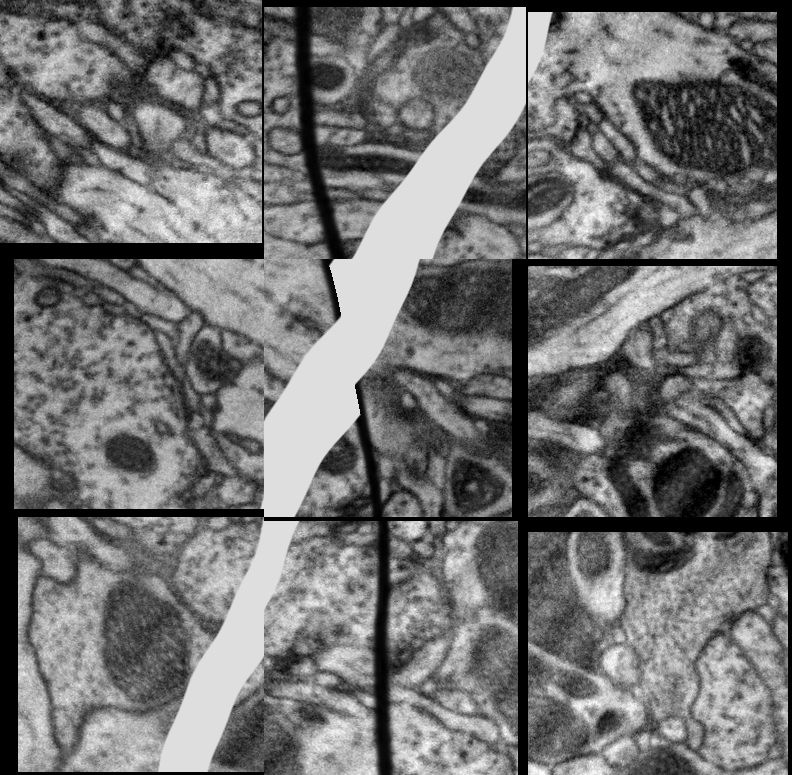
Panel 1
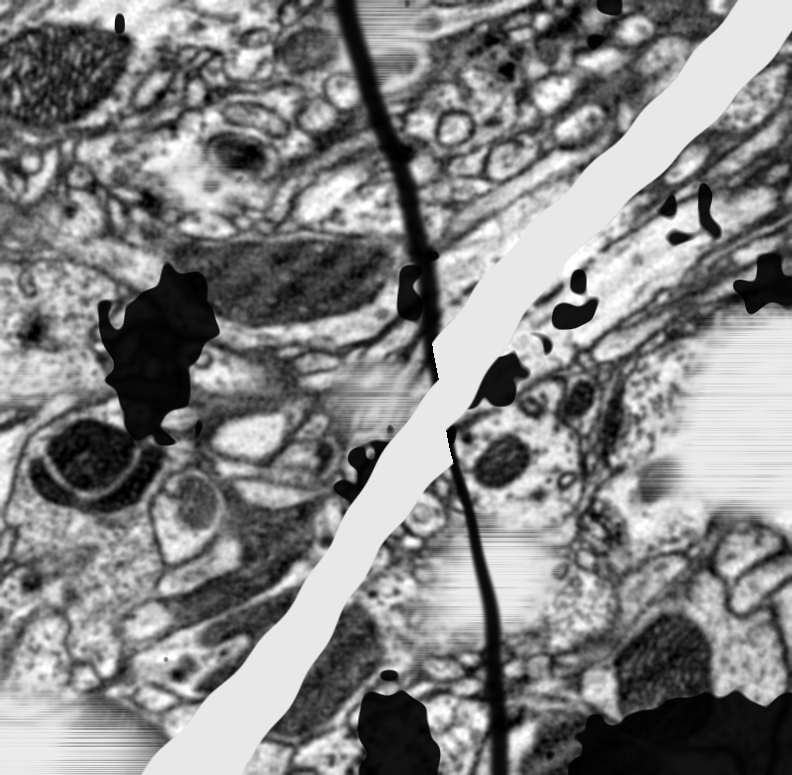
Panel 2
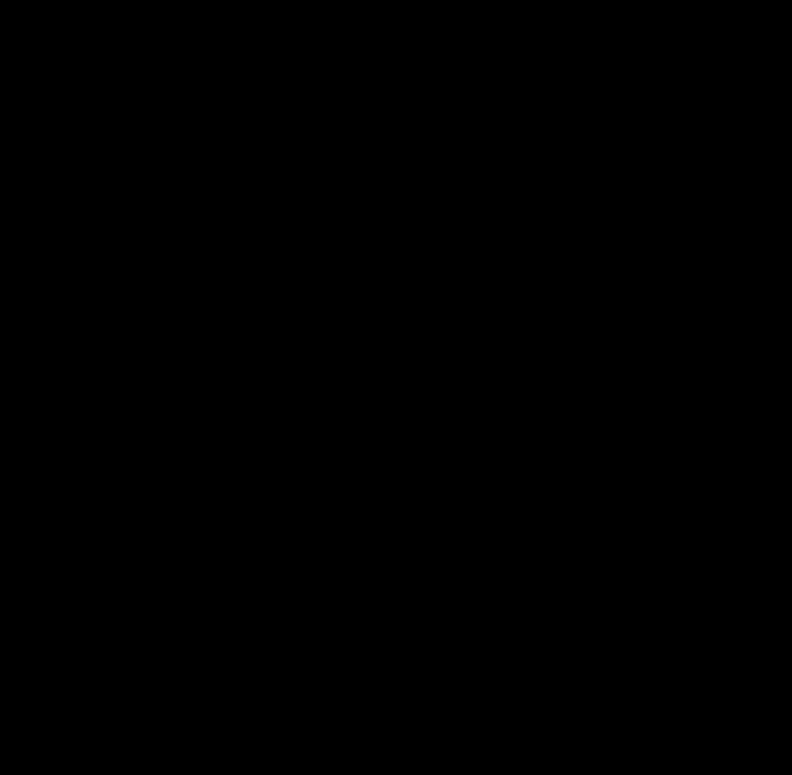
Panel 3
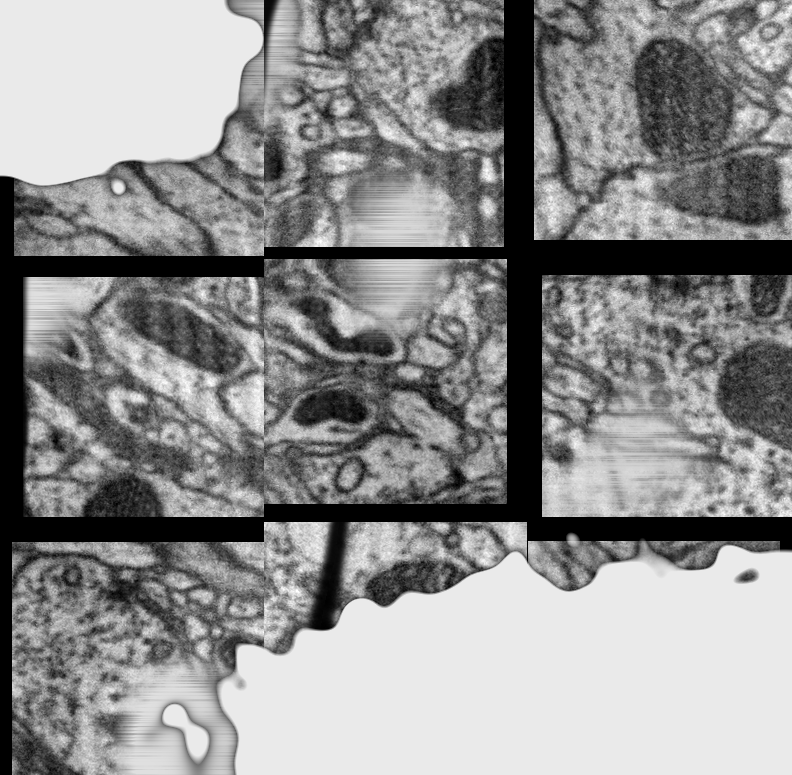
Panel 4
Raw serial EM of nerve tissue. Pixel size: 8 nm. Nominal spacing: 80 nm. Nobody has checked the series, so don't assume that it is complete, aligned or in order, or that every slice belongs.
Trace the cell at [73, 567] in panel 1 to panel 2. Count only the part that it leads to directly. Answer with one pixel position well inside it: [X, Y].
[748, 593]

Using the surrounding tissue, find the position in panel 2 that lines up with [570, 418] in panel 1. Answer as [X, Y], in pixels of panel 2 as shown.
[214, 395]

